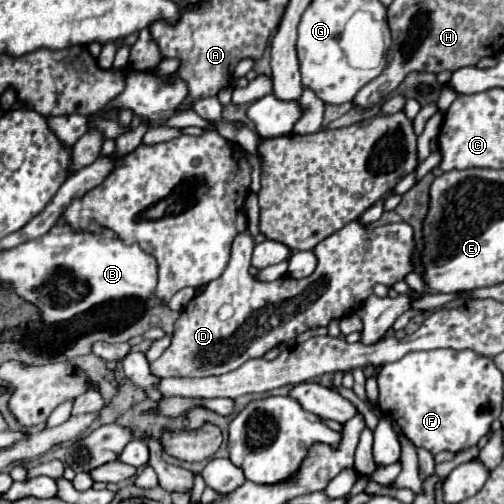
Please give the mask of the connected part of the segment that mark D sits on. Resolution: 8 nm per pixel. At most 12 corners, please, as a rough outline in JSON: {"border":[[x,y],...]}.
{"border":[[354,220],[310,278],[258,282],[254,240],[190,300],[160,378],[206,378],[356,312],[412,272],[406,222]]}

